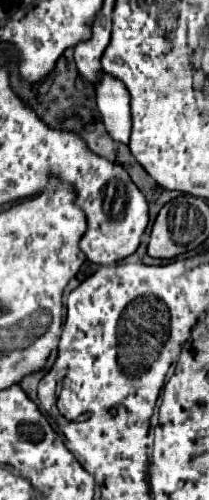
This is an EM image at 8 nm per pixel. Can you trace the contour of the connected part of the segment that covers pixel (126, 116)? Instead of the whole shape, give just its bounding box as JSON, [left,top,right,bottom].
[97,79,131,145]

